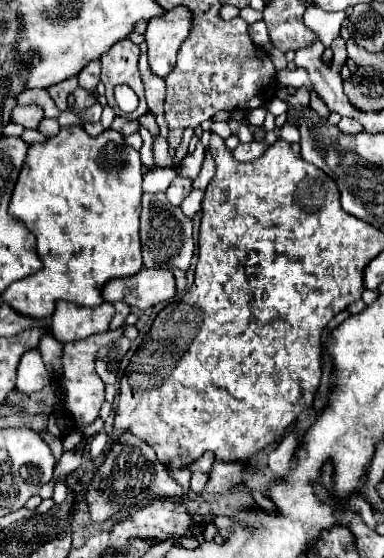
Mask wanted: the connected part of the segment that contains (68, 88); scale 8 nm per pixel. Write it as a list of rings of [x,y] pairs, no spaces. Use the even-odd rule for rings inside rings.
[[[70,77],[70,79],[66,79],[66,81],[58,83],[58,85],[48,87],[48,93],[50,93],[50,97],[54,99],[54,103],[58,105],[60,111],[68,109],[68,95],[70,95],[76,87],[78,87],[78,79],[76,79],[76,77]]]

